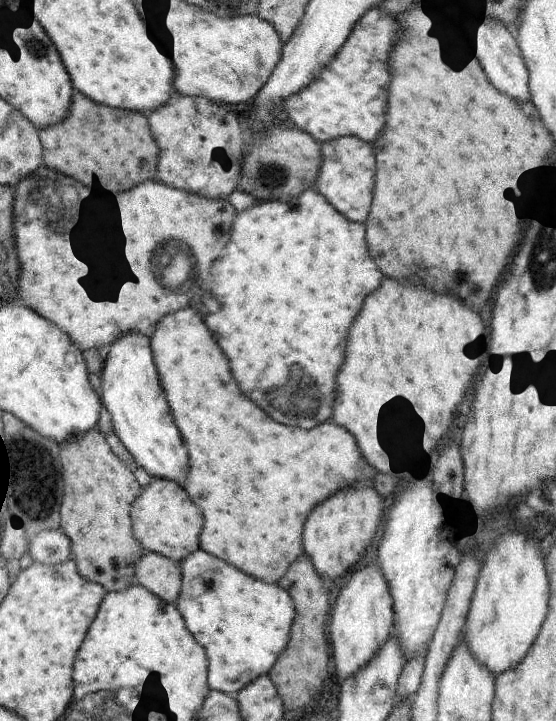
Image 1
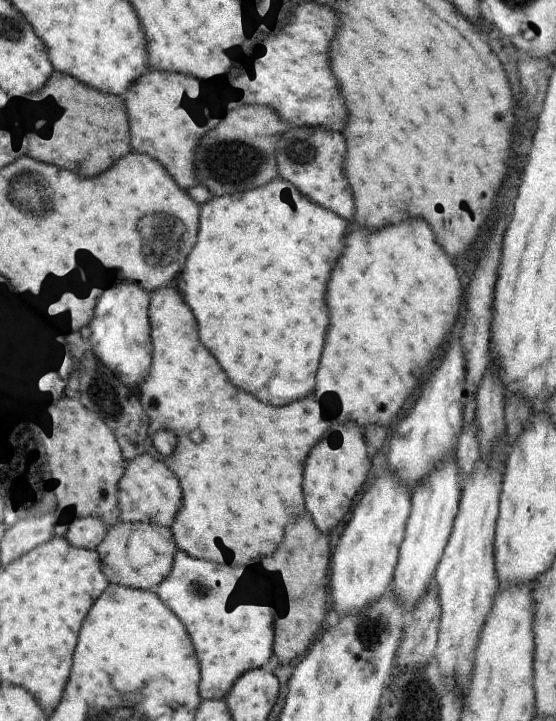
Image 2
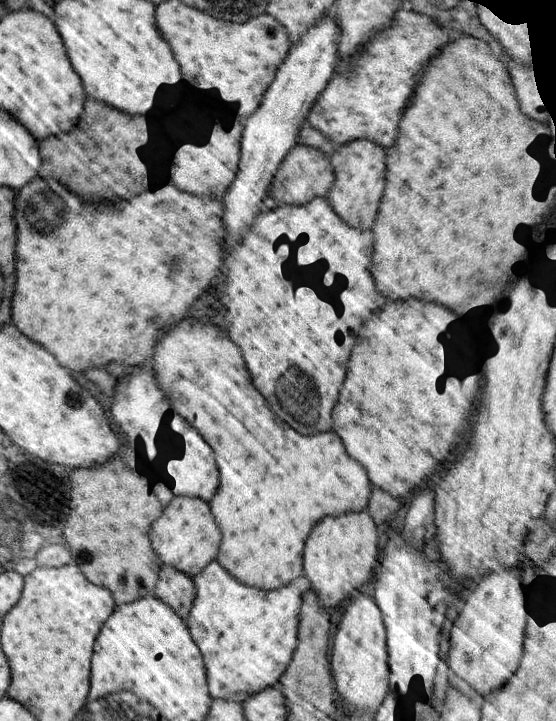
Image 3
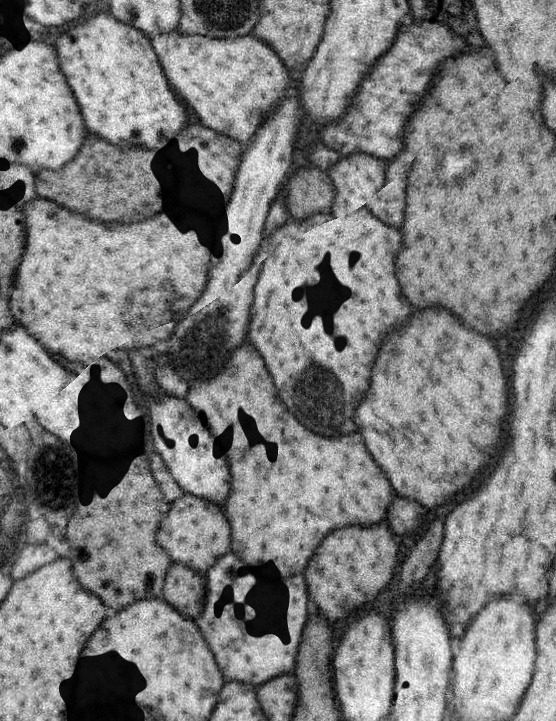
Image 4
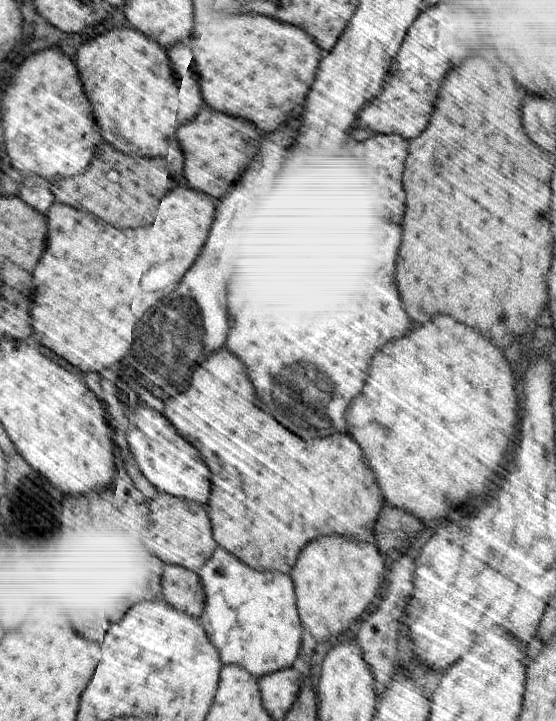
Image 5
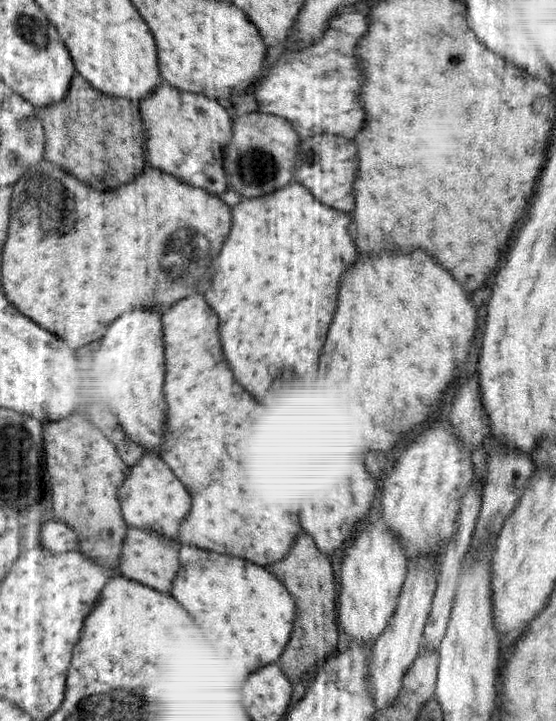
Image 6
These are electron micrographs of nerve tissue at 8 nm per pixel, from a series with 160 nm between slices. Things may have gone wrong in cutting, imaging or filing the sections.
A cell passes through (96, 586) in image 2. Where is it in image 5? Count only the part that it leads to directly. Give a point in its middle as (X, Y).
(33, 684)

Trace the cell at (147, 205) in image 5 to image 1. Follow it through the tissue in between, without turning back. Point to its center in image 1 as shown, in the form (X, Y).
(111, 149)

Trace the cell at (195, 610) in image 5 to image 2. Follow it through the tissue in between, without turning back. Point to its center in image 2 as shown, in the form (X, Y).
(139, 555)

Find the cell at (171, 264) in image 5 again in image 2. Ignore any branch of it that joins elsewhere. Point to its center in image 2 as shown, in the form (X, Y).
(60, 239)

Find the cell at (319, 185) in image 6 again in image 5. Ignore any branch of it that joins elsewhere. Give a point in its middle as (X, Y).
(383, 159)

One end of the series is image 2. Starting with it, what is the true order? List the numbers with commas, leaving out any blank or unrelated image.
2, 6, 1, 3, 4, 5

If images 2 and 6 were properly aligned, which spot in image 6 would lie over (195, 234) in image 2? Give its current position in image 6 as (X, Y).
(211, 235)

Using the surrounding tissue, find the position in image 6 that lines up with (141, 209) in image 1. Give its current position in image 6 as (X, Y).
(155, 214)

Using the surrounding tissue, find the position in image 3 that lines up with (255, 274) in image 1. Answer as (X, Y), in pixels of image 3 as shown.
(256, 271)

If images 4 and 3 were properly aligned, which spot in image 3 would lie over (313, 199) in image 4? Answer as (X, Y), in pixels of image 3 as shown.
(319, 192)

